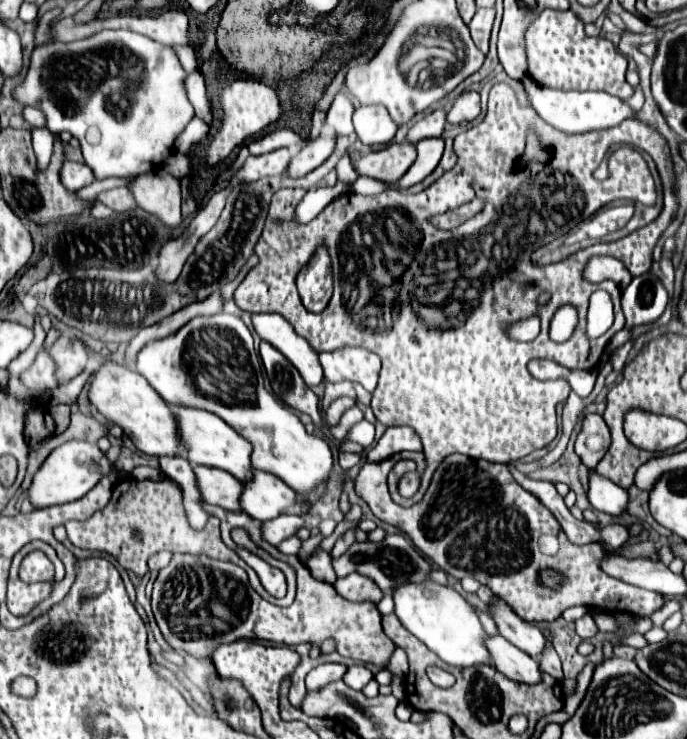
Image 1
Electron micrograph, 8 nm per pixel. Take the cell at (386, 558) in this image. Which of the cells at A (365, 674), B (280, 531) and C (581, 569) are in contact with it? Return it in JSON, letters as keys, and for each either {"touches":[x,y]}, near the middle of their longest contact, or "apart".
{"A":"apart","B":"apart","C":{"touches":[418,549]}}

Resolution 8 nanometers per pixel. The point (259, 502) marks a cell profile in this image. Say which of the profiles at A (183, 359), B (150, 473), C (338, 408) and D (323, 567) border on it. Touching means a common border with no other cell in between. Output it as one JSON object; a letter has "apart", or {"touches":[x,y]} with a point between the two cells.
{"A":{"touches":[281,480]},"B":"apart","C":"apart","D":"apart"}

